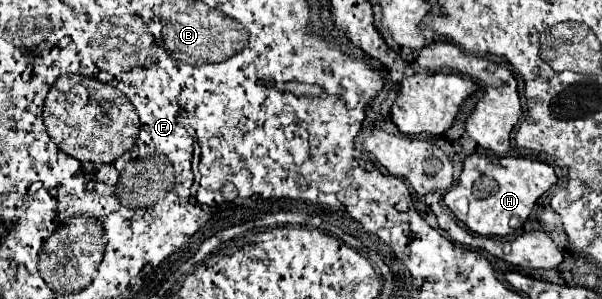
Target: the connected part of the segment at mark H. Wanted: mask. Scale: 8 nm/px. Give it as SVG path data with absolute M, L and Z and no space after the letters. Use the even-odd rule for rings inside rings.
M475 152L463 162L463 172L455 188L445 192L447 208L461 220L469 230L481 236L509 236L513 234L531 214L533 204L545 194L557 176L553 166L514 156L491 158Z

